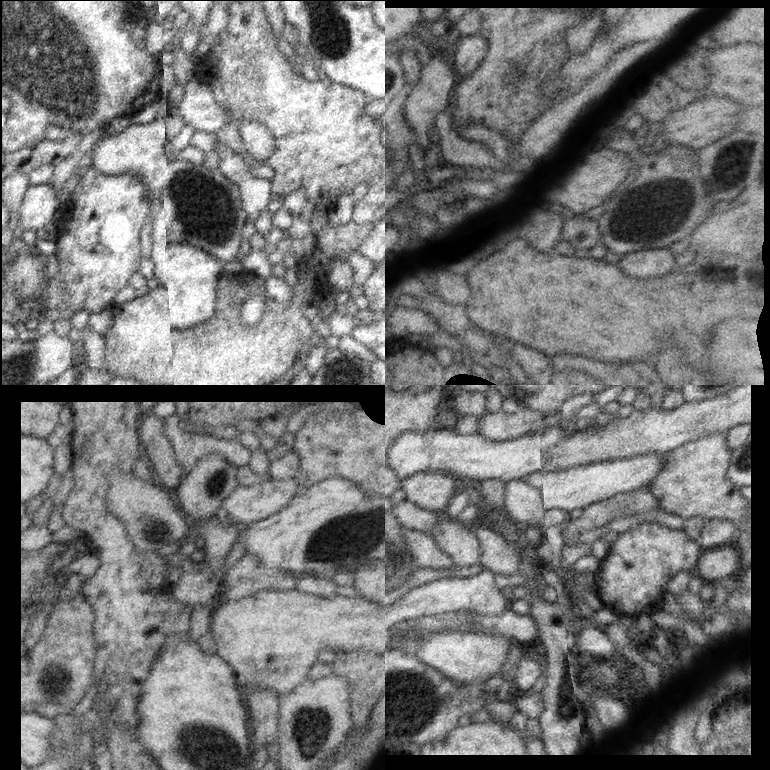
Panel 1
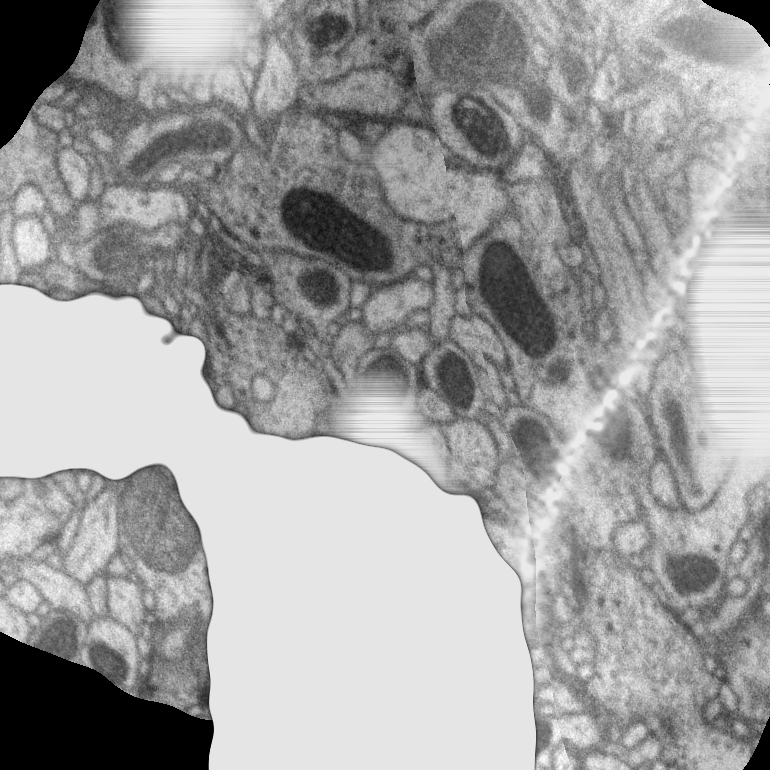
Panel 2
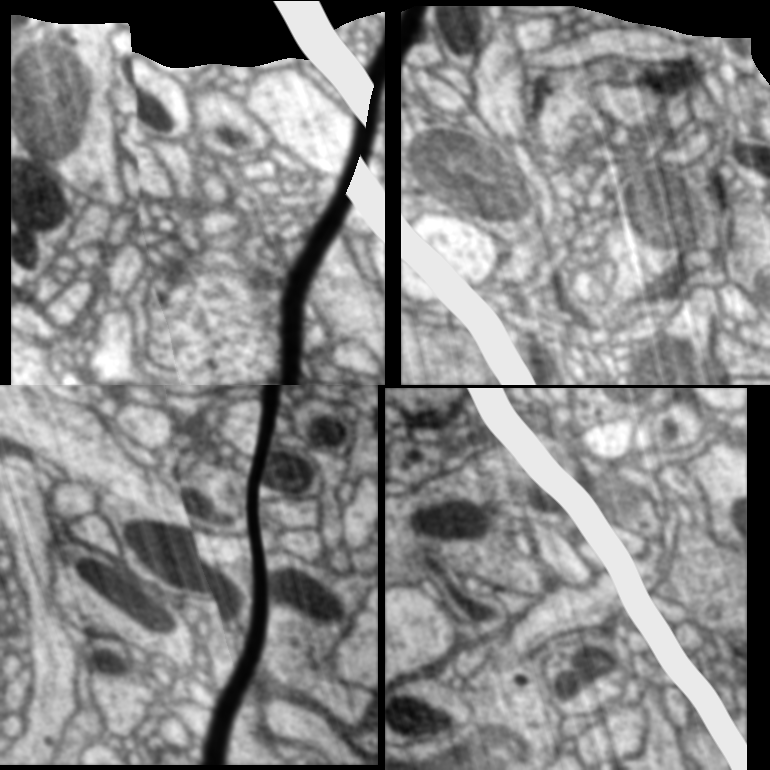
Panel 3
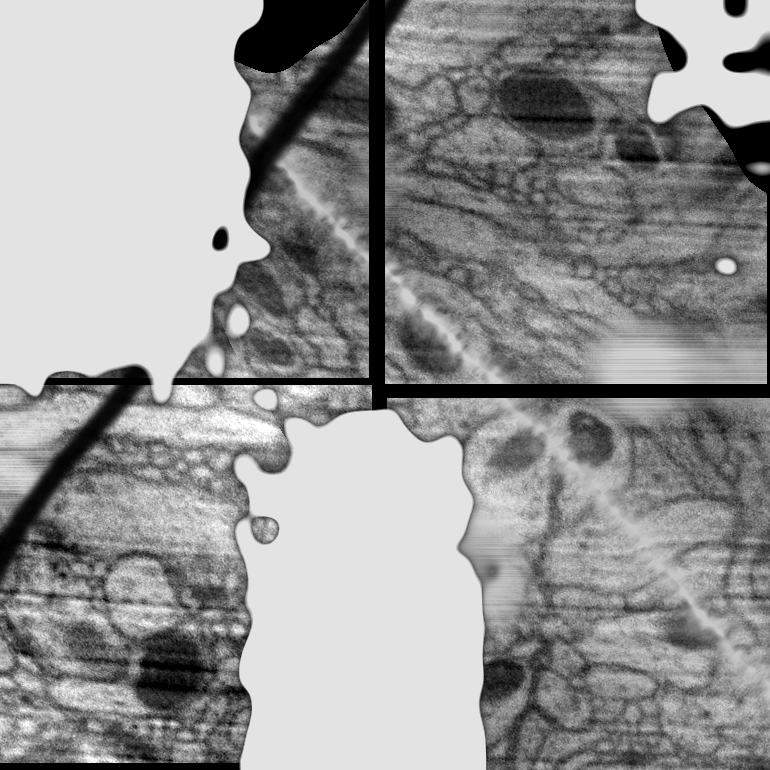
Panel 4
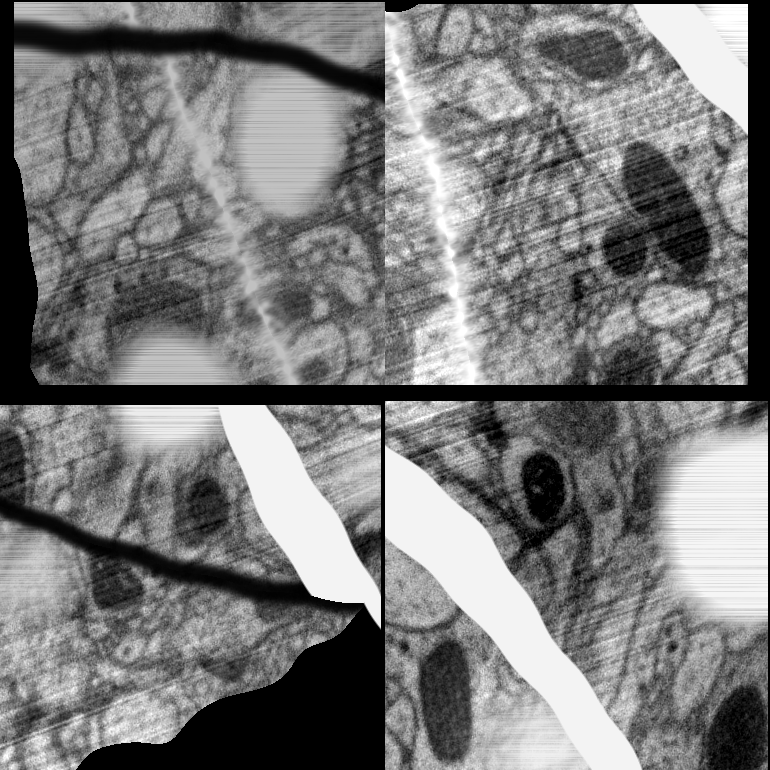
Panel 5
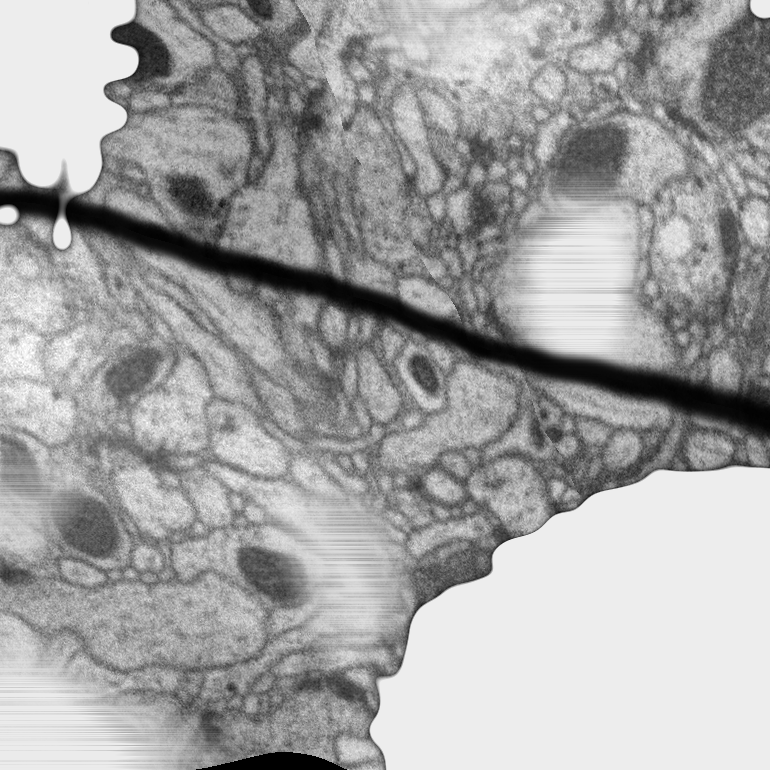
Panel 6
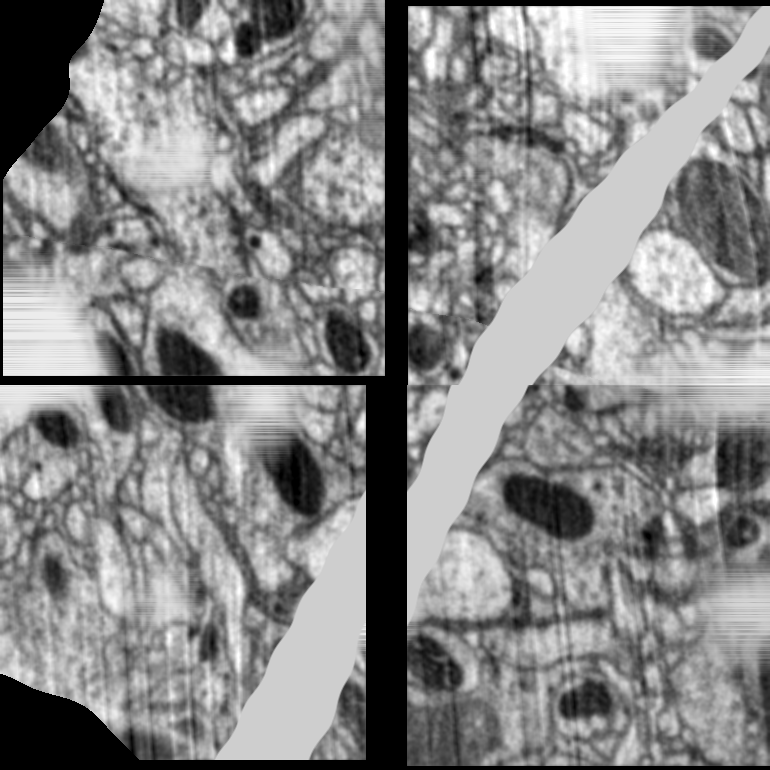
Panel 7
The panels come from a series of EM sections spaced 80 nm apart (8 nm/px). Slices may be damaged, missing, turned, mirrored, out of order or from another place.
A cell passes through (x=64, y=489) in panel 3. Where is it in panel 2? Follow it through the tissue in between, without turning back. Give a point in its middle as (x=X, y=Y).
(x=630, y=539)

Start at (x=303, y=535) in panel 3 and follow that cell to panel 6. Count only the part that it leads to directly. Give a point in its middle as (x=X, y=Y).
(x=334, y=328)

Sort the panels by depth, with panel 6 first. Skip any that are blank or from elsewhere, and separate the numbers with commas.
6, 1, 4, 5, 2, 7, 3

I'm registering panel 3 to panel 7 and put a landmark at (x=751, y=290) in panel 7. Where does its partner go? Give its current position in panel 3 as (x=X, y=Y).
(x=527, y=225)

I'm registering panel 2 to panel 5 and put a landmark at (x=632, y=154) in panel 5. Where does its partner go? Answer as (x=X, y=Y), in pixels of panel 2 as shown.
(x=284, y=201)

